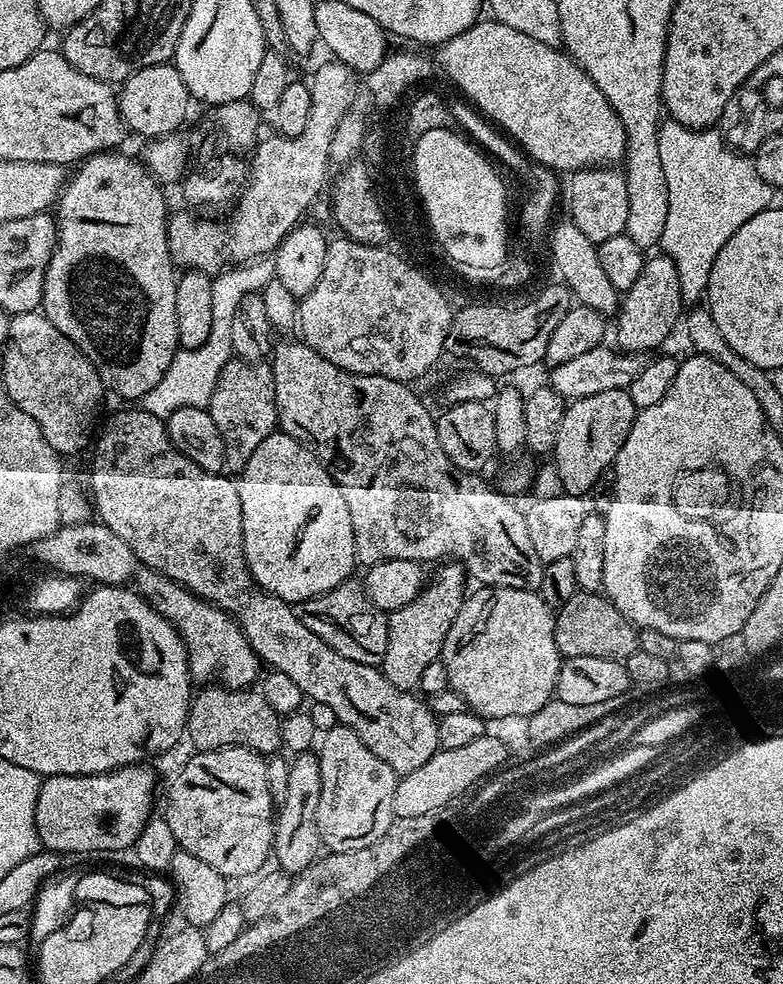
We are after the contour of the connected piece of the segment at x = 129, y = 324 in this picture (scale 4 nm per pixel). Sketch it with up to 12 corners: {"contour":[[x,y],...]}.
{"contour":[[123,151],[54,205],[42,313],[109,393],[180,348],[165,189]]}

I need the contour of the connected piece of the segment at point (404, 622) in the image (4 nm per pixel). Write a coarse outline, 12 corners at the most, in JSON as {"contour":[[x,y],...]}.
{"contour":[[444,562],[414,602],[388,616],[382,671],[415,689],[441,659],[466,599],[464,569]]}

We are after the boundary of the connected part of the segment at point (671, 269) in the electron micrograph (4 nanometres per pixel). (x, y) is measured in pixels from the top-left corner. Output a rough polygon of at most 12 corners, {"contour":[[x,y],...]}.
{"contour":[[670,257],[645,259],[623,293],[615,347],[645,354],[684,310]]}

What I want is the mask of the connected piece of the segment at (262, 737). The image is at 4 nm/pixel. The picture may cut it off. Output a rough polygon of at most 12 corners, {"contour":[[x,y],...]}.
{"contour":[[204,686],[188,705],[193,749],[281,751],[259,690]]}

